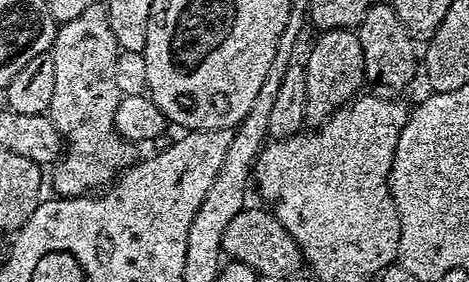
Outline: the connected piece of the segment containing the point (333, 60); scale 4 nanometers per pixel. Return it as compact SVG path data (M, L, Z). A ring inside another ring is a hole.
M335 28L329 32L321 31L308 52L304 64L306 74L306 121L319 126L329 120L339 108L352 103L360 88L366 84L362 42L351 28ZM360 88L360 89L359 89Z

